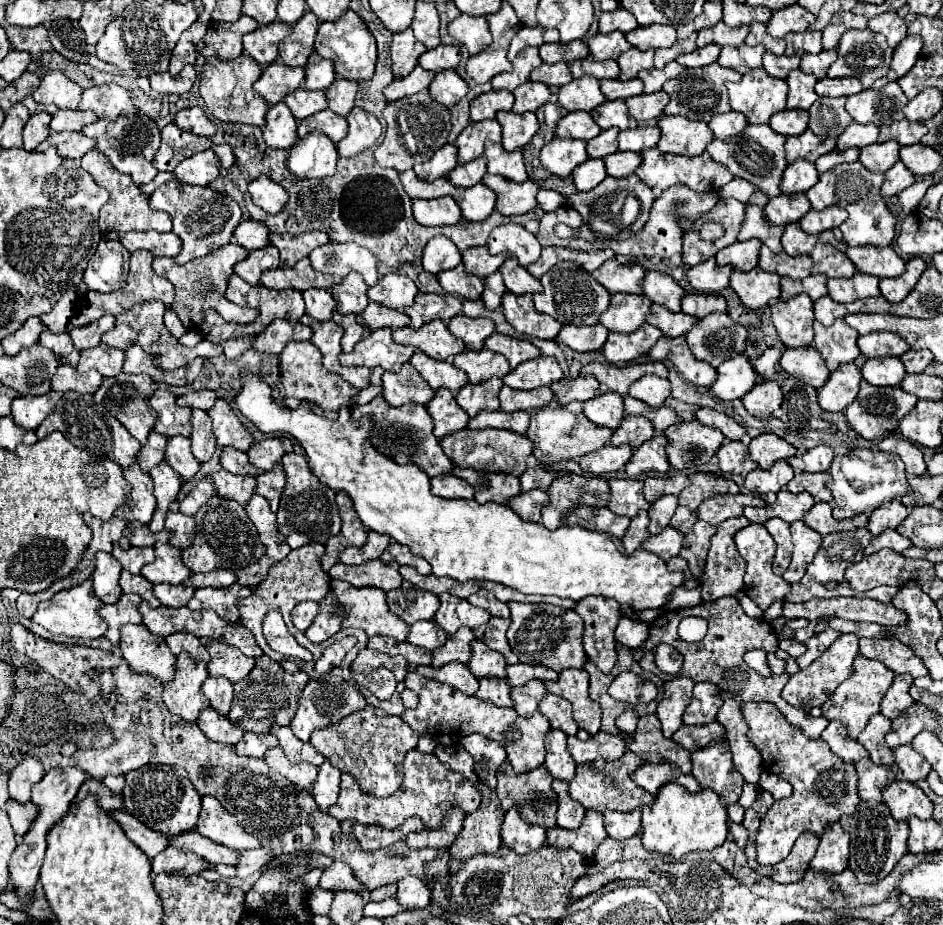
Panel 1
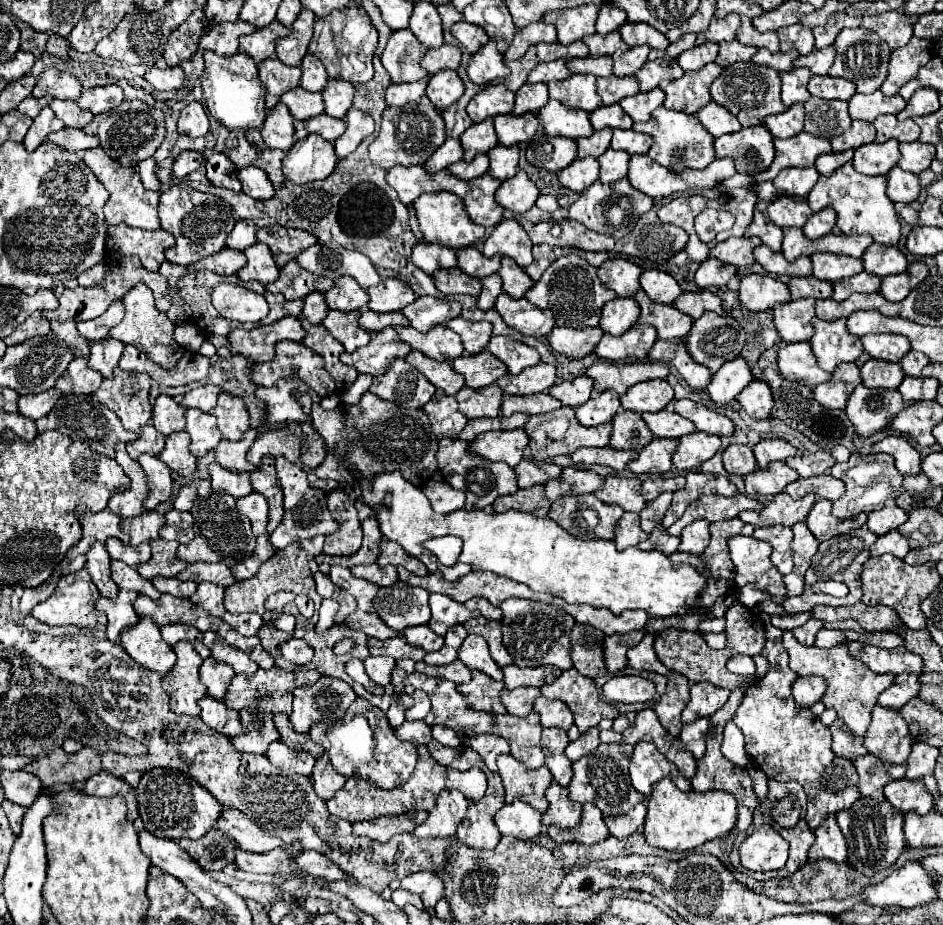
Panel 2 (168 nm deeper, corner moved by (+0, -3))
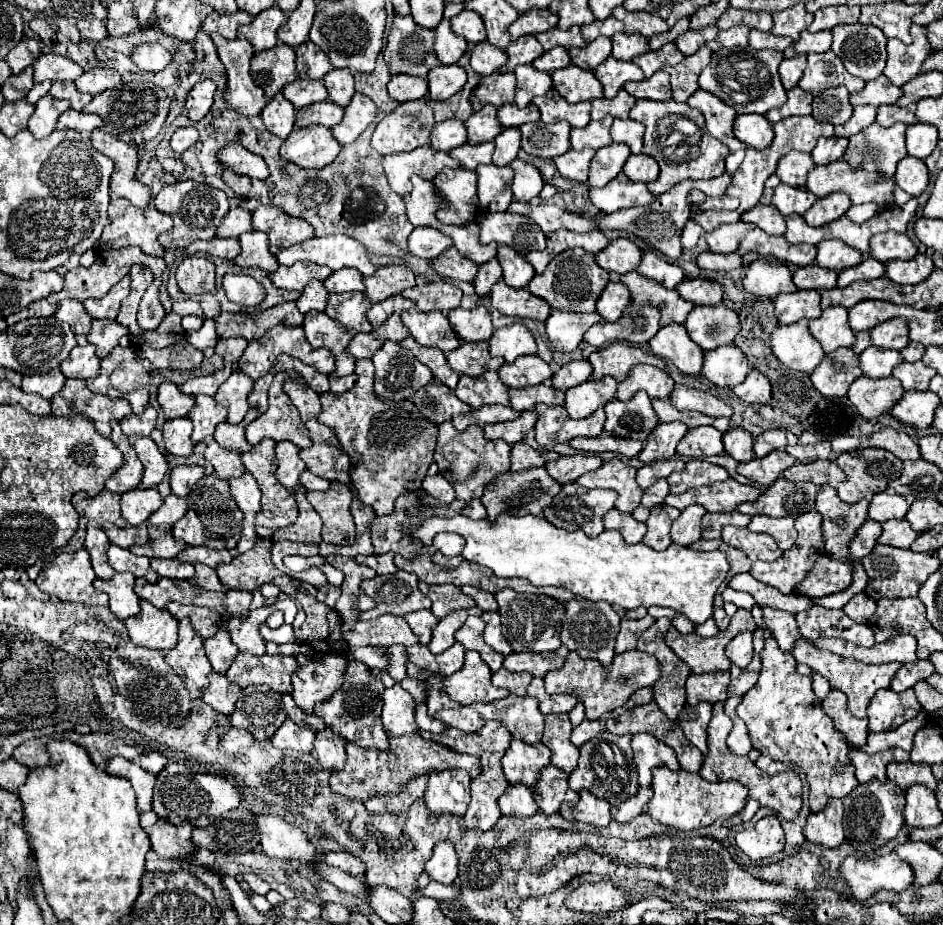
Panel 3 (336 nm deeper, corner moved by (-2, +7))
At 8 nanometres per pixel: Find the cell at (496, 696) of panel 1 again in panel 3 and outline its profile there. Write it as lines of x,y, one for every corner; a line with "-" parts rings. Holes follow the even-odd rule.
477,651
465,653
465,665
445,679
447,695
461,703
491,703
497,699
505,699
509,693
505,689
497,689
491,683
491,669
481,661

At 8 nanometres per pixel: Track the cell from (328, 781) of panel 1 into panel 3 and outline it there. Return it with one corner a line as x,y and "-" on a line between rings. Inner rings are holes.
329,727
317,733
313,755
317,757
319,765
327,771
339,771
345,767
345,741
337,737

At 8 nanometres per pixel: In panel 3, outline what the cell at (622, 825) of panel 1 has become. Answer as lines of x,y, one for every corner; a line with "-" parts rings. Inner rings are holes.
651,787
639,789
639,793
637,793
635,797
627,799
627,801
625,801
625,803
621,803
619,807
613,807
611,817
613,817
615,821
619,821
619,823
629,823
633,817
637,817
637,815
641,815
641,813
645,811
647,801
651,799
651,795
653,795

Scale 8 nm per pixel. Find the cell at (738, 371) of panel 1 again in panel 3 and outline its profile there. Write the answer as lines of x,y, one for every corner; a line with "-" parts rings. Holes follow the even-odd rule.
723,345
705,353
703,375
717,387
735,387
747,377
745,353
735,345

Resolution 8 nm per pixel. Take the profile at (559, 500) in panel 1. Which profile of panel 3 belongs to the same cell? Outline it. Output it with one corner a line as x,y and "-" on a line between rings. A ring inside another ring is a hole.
569,455
569,457
559,457
557,461
551,461
549,465
545,465
547,473
559,483
573,483
577,481
583,473
593,471
597,467
601,467
603,461
599,459
599,455

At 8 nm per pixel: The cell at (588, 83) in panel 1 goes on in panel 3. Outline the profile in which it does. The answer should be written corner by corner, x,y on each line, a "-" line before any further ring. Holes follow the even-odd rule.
575,65
553,71
551,77
553,77
553,89
569,103
593,101
603,95
603,85
599,83
599,79
591,71
579,69

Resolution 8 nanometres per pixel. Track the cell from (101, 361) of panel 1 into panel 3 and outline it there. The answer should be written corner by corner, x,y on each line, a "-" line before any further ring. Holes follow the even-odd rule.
93,319
93,327
91,327
91,333
89,333
89,343
97,347
97,357
103,359
119,345
119,339
123,335
127,335
127,329
123,325
119,325
117,321

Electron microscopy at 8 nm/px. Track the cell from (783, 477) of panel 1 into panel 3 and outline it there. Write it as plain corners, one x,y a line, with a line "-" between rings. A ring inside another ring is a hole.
773,451
773,453
769,453
763,459
751,459
747,463
739,463
737,465
737,471
739,471
739,475
747,477
753,483
763,485
763,487
769,487
791,465
797,465
797,459
795,457
791,457
785,451

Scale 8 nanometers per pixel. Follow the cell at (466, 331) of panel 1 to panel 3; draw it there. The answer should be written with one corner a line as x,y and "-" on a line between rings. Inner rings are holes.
457,307
457,309
451,309
449,323
455,329
455,333
467,343
489,341
491,335
493,335
491,315
485,307
477,307
477,309

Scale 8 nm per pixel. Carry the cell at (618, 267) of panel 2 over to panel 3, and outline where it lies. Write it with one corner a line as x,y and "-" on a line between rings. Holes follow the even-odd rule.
615,239
611,241
601,253
595,255
597,263
609,271
609,273
617,273
617,275
625,275
629,271
635,271
641,263
641,251
639,247
629,241
629,239

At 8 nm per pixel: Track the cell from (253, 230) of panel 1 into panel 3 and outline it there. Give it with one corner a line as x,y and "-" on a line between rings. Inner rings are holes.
233,205
225,221
221,221
217,229
217,237
239,237
241,233
251,233
251,231
253,231
251,211

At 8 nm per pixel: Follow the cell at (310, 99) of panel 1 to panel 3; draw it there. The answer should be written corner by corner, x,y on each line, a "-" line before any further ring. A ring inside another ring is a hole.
295,79
293,83
285,85
283,95
293,103
295,109
303,109
311,103
319,103
327,99
327,89
323,81
311,81
311,79

